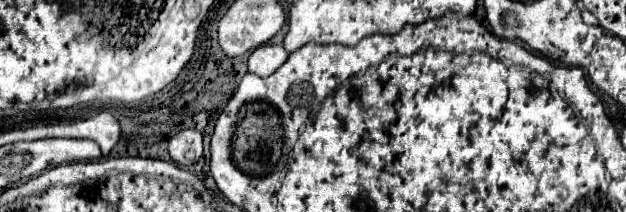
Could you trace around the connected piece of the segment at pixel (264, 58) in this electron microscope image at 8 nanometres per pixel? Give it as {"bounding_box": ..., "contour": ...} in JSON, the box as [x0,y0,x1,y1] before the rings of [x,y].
{"bounding_box":[248,45,290,77],"contour":[[[262,45],[256,51],[252,51],[250,61],[248,61],[248,71],[256,73],[260,77],[268,77],[278,67],[284,65],[288,55],[290,53],[286,49],[282,49],[282,45]]]}

